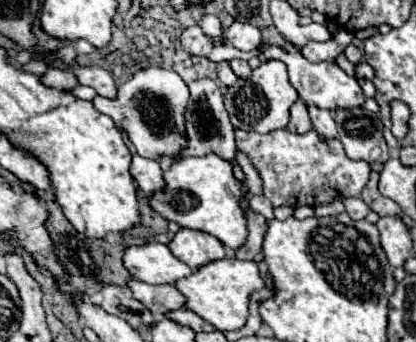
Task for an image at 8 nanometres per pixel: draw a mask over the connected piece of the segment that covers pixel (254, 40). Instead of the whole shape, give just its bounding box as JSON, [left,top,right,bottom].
[227,22,261,50]

